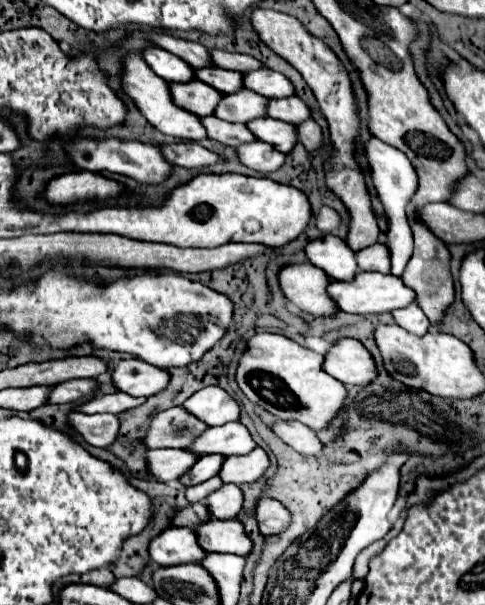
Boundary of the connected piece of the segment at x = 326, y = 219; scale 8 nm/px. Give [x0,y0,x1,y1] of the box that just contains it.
[317,206,341,234]

